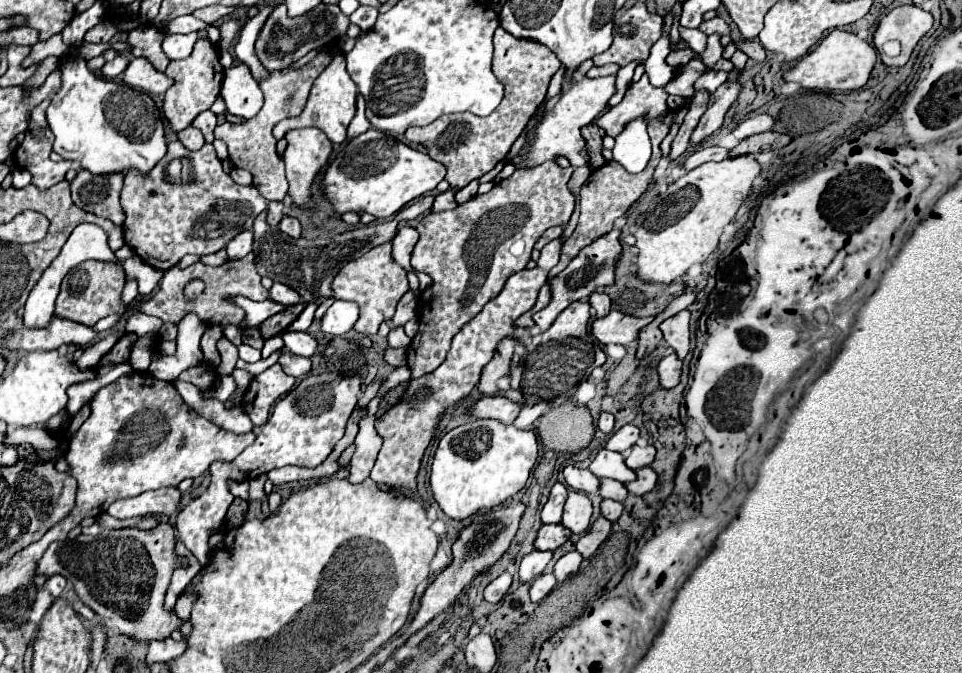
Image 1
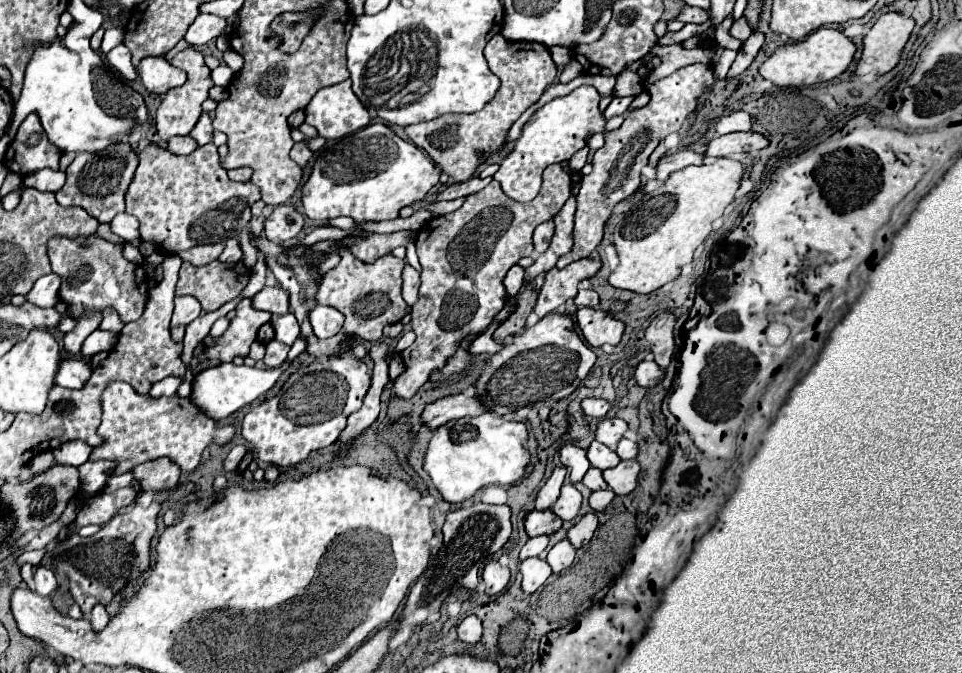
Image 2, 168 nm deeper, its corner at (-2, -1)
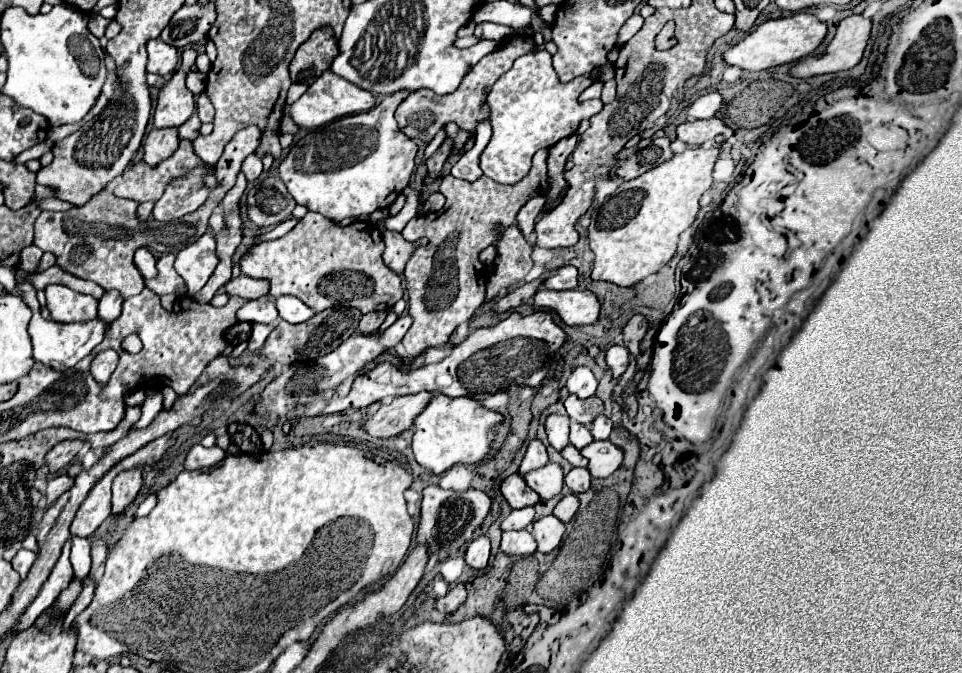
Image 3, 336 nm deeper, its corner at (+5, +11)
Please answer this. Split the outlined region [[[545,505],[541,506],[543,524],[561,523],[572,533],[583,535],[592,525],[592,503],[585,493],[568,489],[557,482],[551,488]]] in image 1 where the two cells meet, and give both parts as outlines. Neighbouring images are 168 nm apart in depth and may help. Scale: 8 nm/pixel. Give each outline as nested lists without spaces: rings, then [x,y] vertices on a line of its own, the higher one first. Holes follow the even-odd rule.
[[[557,482],[551,489],[547,503],[541,506],[543,524],[561,523],[561,515],[563,515],[565,500],[568,496],[567,486],[560,482]]]
[[[568,489],[561,524],[572,533],[583,535],[592,525],[593,506],[585,493]]]

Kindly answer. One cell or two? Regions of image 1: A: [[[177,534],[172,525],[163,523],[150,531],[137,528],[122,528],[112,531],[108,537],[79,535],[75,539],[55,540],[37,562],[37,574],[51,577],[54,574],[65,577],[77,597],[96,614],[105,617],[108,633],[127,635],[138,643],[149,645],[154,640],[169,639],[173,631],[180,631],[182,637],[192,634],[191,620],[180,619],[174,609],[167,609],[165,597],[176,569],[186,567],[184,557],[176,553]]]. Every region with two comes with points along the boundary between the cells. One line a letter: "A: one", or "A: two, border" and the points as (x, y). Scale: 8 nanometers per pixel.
A: one

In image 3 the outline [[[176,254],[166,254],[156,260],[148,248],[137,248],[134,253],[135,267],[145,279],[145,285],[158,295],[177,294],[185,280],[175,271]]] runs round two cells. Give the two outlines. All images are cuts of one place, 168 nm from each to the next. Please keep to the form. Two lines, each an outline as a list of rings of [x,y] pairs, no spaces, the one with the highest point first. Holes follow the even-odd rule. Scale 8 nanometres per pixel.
[[[137,248],[134,253],[135,267],[146,280],[155,279],[158,277],[157,261],[154,253],[149,251],[148,248]]]
[[[166,254],[157,261],[158,277],[146,280],[145,285],[158,295],[177,294],[181,286],[185,286],[185,280],[175,271],[176,254]]]

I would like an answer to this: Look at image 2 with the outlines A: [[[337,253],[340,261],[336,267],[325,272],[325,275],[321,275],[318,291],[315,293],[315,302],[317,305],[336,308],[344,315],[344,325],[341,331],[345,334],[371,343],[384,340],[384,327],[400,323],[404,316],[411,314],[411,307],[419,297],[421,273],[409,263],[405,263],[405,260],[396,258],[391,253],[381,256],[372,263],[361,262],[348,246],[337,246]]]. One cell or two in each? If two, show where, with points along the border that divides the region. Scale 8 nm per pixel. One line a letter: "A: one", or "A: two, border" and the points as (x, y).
A: two, border (405, 263), (401, 270), (400, 293), (402, 298), (411, 306)

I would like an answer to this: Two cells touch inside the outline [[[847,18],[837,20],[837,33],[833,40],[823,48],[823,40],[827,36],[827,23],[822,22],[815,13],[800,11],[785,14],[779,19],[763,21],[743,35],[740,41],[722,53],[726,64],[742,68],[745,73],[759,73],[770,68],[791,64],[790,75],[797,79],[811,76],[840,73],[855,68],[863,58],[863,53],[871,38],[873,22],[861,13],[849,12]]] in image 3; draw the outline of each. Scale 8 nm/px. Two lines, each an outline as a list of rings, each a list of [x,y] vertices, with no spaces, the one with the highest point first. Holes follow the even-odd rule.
[[[800,11],[785,14],[782,18],[769,19],[754,27],[736,45],[725,49],[722,57],[726,64],[742,68],[745,73],[759,73],[784,64],[794,65],[820,51],[827,29],[827,23],[819,20],[815,13]]]
[[[849,12],[847,14],[851,16],[847,16],[843,20],[840,20],[840,18],[837,20],[837,33],[833,40],[823,50],[817,51],[816,55],[809,56],[808,59],[794,63],[789,70],[790,75],[797,79],[807,79],[811,76],[819,76],[820,74],[840,73],[841,71],[855,68],[861,62],[865,48],[871,38],[873,22],[871,22],[871,17],[866,18],[861,13]]]

